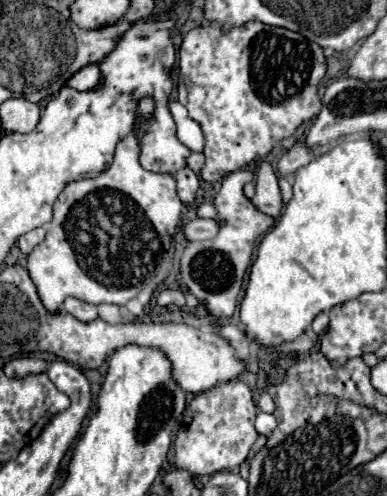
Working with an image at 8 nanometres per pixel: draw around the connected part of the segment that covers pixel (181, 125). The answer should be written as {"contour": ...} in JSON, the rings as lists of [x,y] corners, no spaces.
{"contour":[[[170,99],[170,111],[176,121],[176,133],[178,133],[180,143],[184,143],[190,151],[202,151],[204,149],[204,133],[200,129],[200,123],[192,121],[188,117],[188,111],[184,109],[184,105],[180,105],[174,99]]]}

